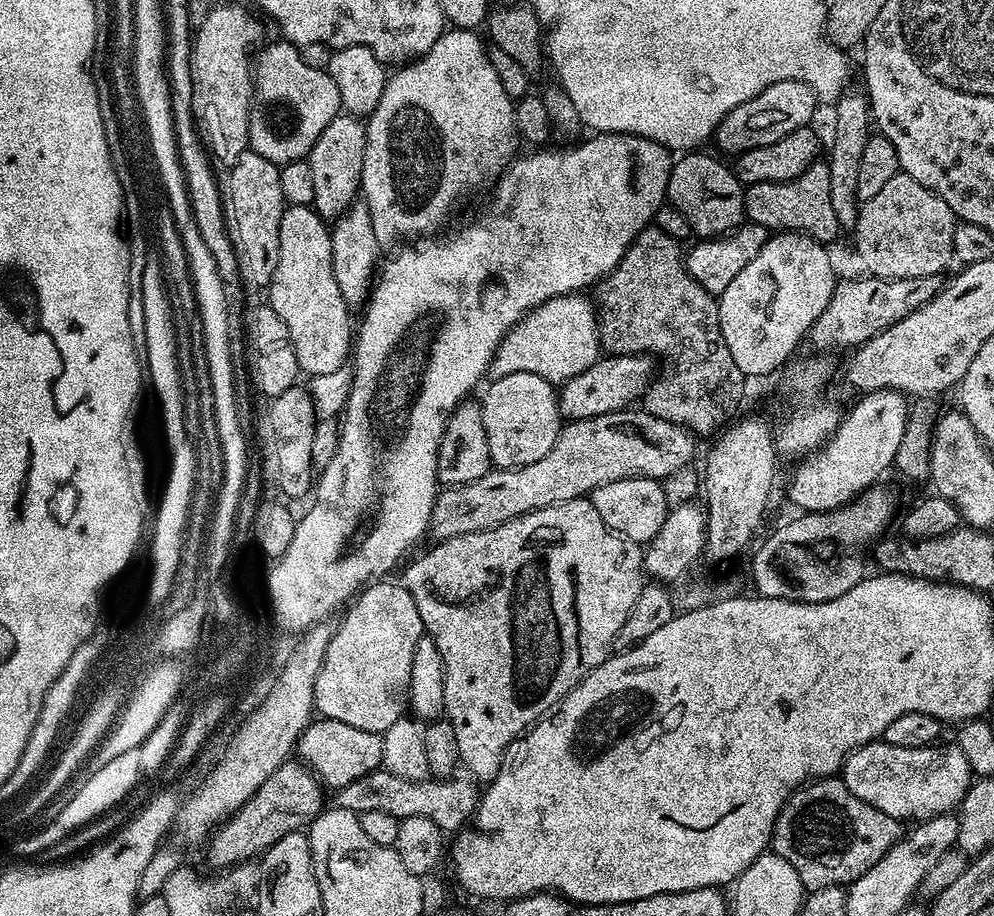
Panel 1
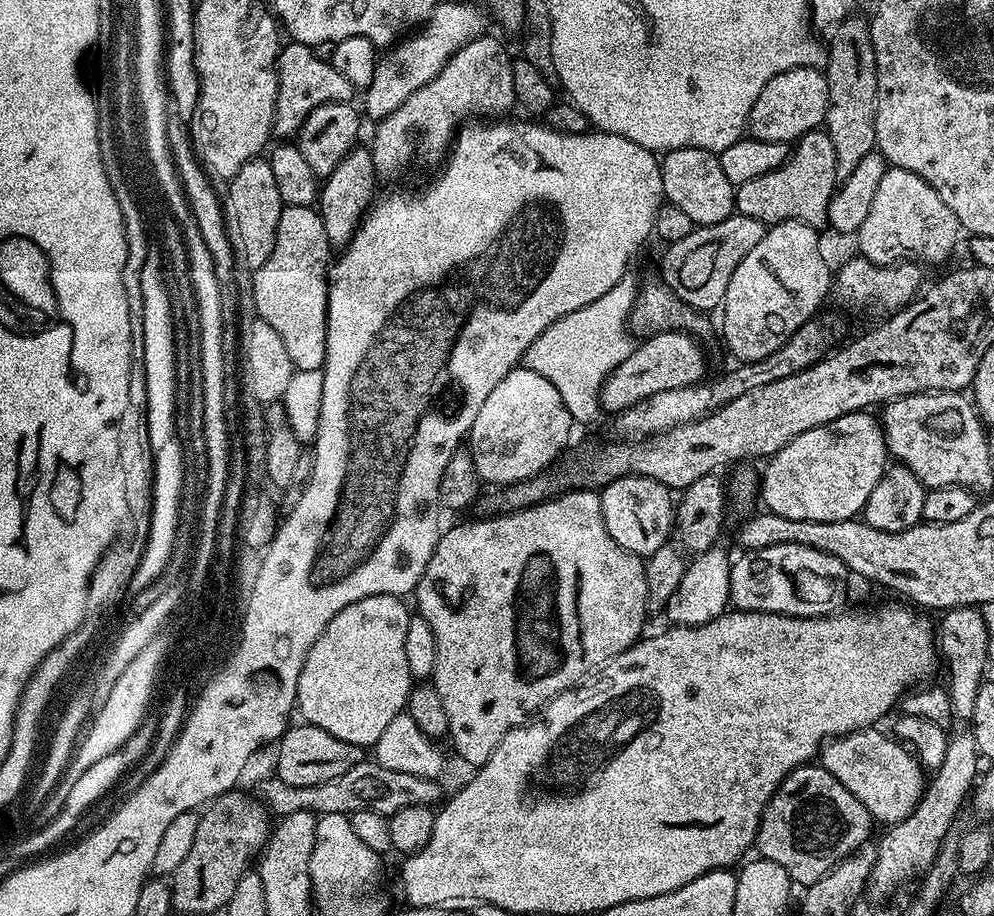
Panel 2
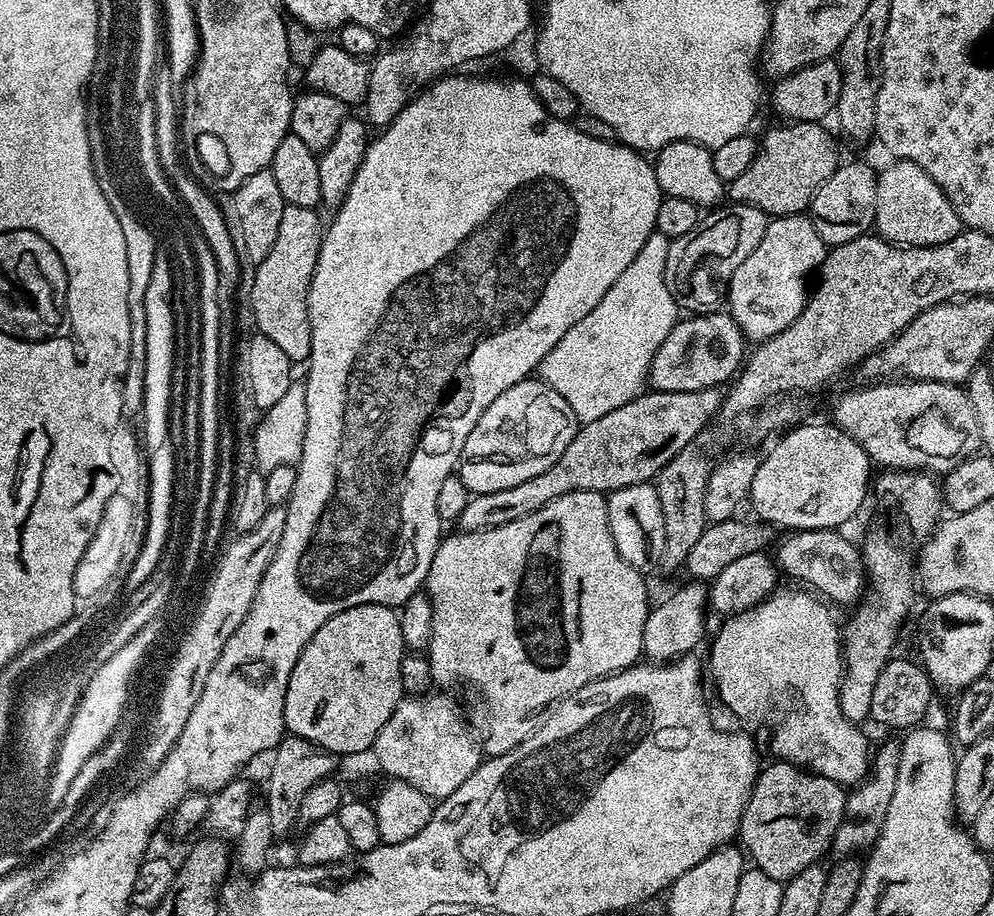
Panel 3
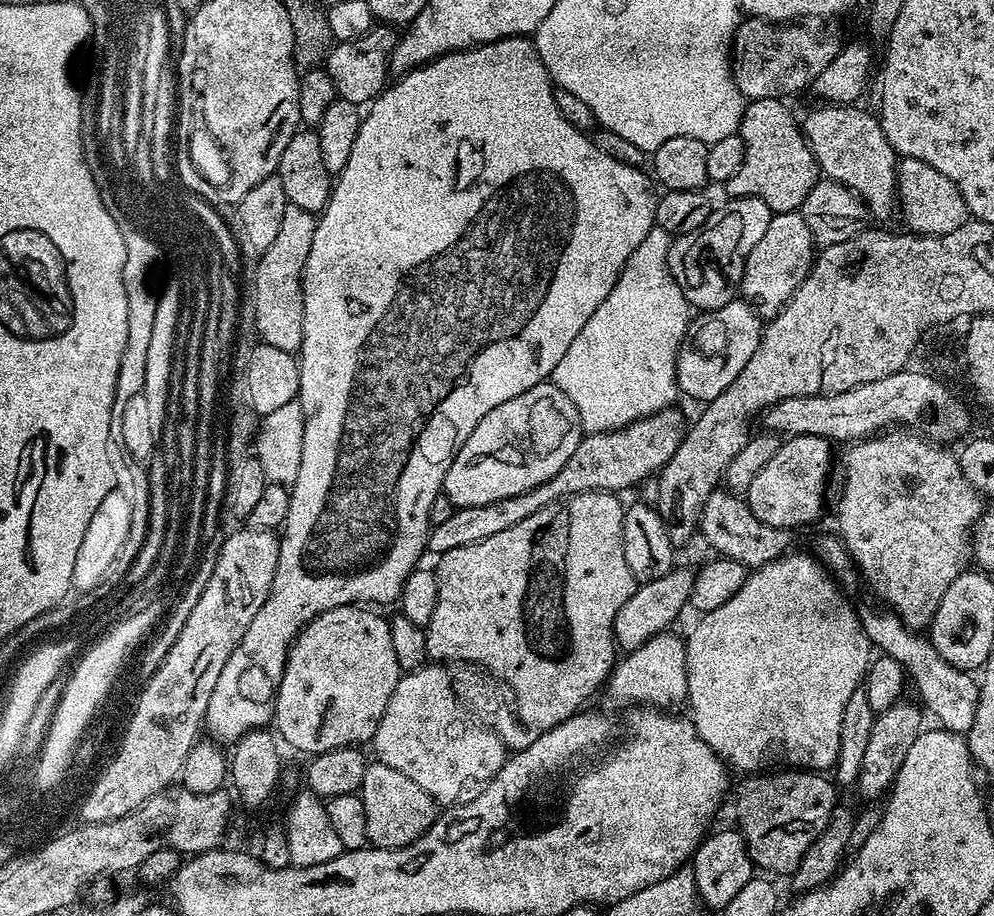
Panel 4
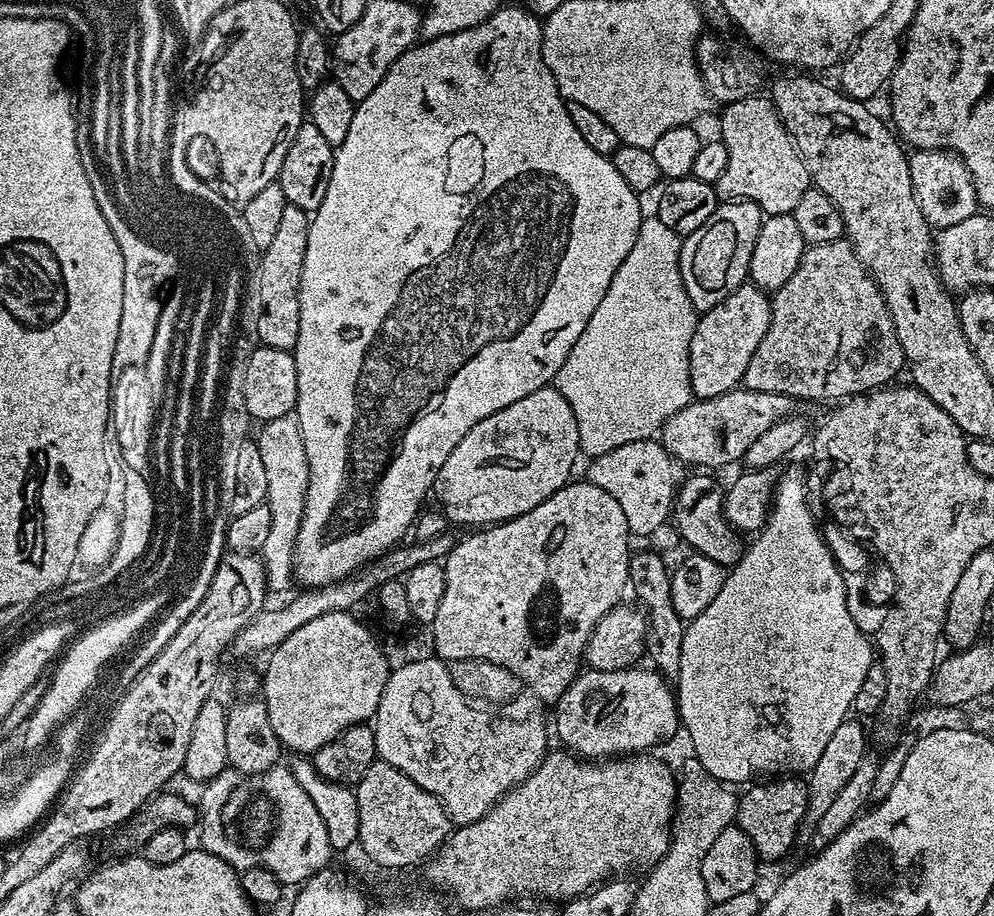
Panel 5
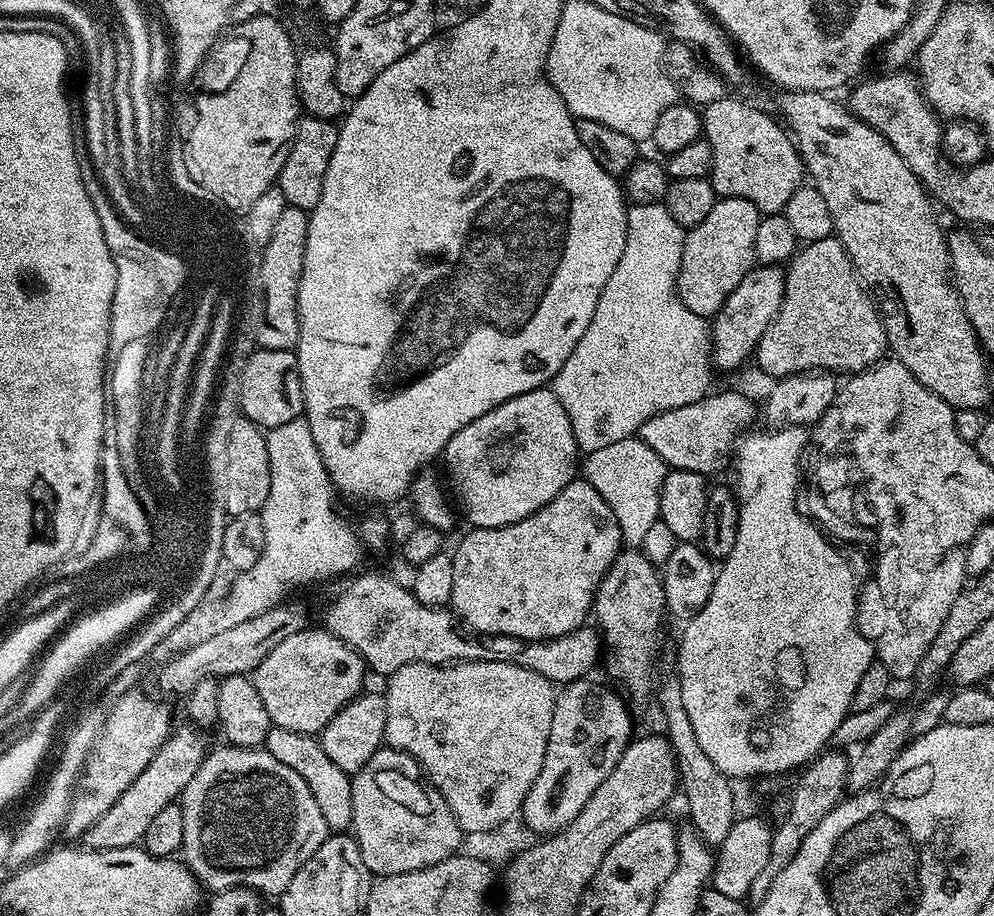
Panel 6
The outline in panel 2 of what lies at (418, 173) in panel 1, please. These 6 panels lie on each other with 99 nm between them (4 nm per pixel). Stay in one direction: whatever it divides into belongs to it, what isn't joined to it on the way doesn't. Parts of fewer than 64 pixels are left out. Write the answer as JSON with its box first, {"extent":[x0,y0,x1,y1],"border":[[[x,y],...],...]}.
{"extent":[370,34,516,177],"border":[[[485,34],[462,46],[462,50],[458,50],[446,66],[442,66],[440,73],[422,86],[422,90],[414,90],[414,94],[410,94],[410,98],[394,110],[394,114],[375,125],[376,137],[370,143],[370,151],[377,177],[396,176],[411,164],[439,165],[454,143],[452,127],[456,120],[471,112],[477,112],[480,118],[492,118],[507,113],[504,111],[516,104],[512,60],[491,36]]]}

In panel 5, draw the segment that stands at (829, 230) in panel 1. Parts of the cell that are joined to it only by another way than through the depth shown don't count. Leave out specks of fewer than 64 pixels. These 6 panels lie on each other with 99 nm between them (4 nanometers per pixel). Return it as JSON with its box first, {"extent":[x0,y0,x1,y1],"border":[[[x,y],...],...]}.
{"extent":[714,95,810,216],"border":[[[760,95],[723,105],[718,136],[726,146],[726,170],[722,170],[722,178],[714,187],[721,201],[749,200],[760,207],[764,216],[786,216],[810,187],[808,171],[771,99]]]}

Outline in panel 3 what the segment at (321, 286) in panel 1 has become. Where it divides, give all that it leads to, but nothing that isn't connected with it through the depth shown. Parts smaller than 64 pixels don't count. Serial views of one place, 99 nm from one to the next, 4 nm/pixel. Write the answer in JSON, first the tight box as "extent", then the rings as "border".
{"extent":[251,204,322,362],"border":[[[285,204],[282,210],[282,223],[278,226],[278,234],[274,238],[274,246],[270,246],[270,254],[266,254],[266,262],[258,266],[255,276],[251,277],[252,284],[252,316],[256,319],[257,333],[270,338],[294,362],[303,361],[310,354],[312,335],[310,326],[306,323],[306,294],[310,290],[312,270],[318,262],[320,242],[322,239],[322,224],[320,228],[319,211],[306,206]]]}

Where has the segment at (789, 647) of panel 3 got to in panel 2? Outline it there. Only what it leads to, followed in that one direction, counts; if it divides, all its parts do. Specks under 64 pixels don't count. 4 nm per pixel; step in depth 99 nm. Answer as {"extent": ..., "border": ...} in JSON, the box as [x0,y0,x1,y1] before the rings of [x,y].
{"extent":[818,730,926,826],"border":[[[861,730],[858,732],[847,732],[844,736],[838,736],[834,740],[827,741],[818,760],[826,771],[834,774],[862,806],[872,816],[873,821],[884,823],[884,826],[891,826],[902,822],[918,806],[918,802],[924,797],[926,787],[926,772],[919,760],[903,743],[897,742],[891,735],[883,736],[877,730]]]}

